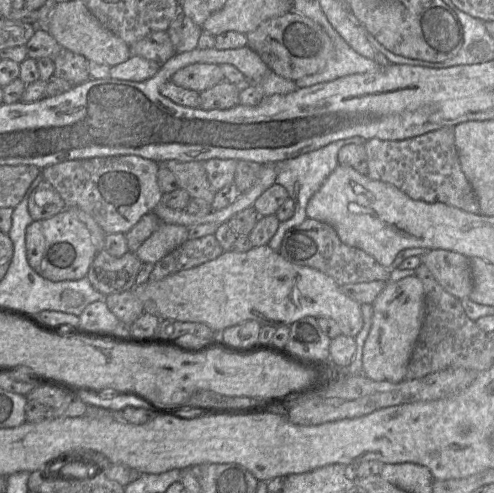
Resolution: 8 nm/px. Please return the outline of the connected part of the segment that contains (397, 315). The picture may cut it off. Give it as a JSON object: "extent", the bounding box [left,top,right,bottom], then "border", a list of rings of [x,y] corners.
{"extent":[363,275,424,383],"border":[[[415,275],[397,282],[387,282],[372,307],[372,325],[363,346],[363,374],[373,381],[398,383],[406,377],[408,363],[424,322],[423,284]]]}

